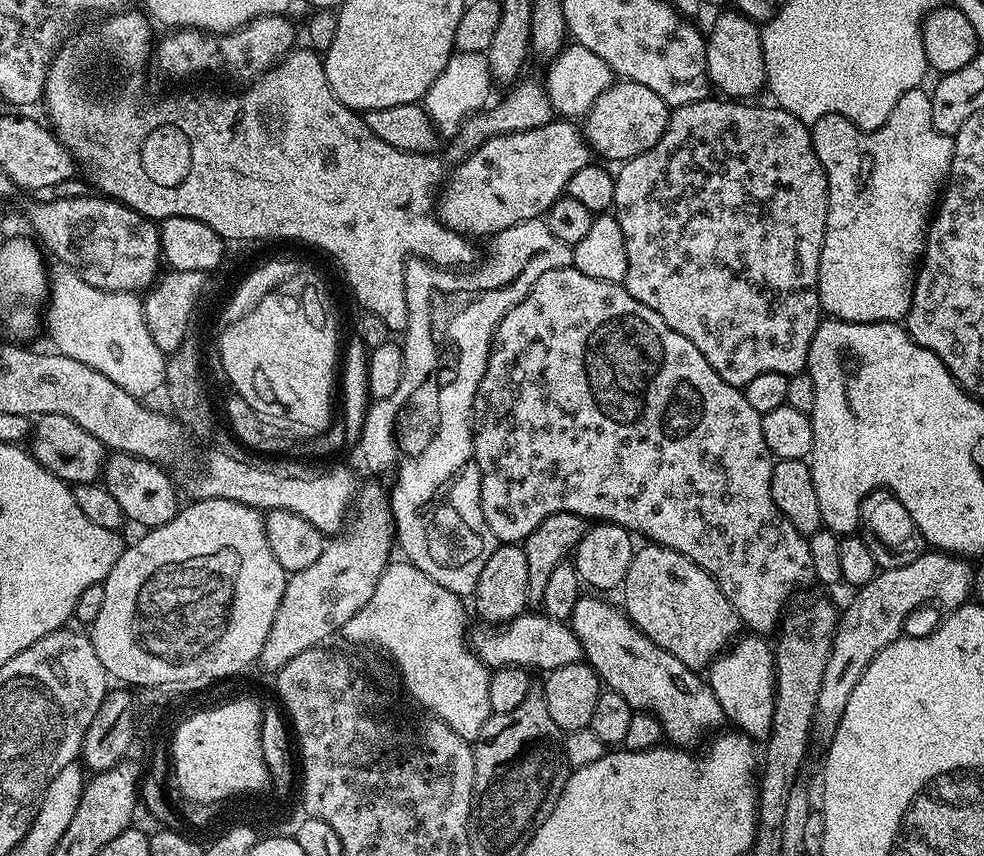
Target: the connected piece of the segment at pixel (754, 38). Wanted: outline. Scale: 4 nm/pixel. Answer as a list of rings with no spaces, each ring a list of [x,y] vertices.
[[[735,10],[721,11],[712,29],[706,32],[706,66],[708,83],[717,93],[744,102],[756,98],[766,88],[766,66],[762,54],[762,38],[757,21]]]

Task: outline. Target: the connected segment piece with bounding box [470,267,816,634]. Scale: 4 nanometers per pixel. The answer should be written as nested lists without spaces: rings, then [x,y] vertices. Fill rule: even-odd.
[[[573,267],[546,270],[546,274],[534,282],[530,294],[526,294],[526,298],[522,298],[522,302],[511,308],[502,322],[498,322],[488,351],[486,374],[482,374],[482,382],[478,382],[478,390],[474,394],[470,421],[472,456],[480,471],[480,505],[486,525],[490,526],[491,533],[499,543],[520,544],[555,512],[578,514],[592,522],[617,524],[637,537],[648,536],[644,538],[653,544],[681,552],[702,566],[702,570],[710,572],[722,594],[726,594],[730,606],[734,606],[740,615],[740,623],[745,629],[756,634],[775,633],[789,607],[788,599],[799,588],[813,583],[816,575],[814,566],[810,566],[808,537],[798,534],[798,530],[790,526],[790,518],[778,510],[770,494],[774,457],[766,446],[766,438],[762,438],[760,418],[761,413],[746,402],[741,389],[718,378],[714,366],[710,366],[710,362],[698,354],[698,346],[694,346],[694,342],[686,342],[682,334],[670,330],[670,326],[666,326],[666,322],[662,322],[662,318],[654,314],[650,306],[642,306],[638,298],[629,294],[623,283],[611,284],[598,278],[586,278],[586,274]]]

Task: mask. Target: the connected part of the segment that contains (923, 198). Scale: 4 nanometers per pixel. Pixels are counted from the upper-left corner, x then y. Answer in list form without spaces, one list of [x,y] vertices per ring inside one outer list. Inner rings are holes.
[[[923,87],[910,90],[898,98],[894,110],[890,110],[888,121],[880,128],[872,132],[865,132],[854,122],[850,122],[845,116],[838,114],[826,114],[818,118],[810,125],[814,150],[818,154],[818,162],[822,162],[826,182],[828,183],[828,209],[826,210],[826,234],[822,242],[822,254],[818,266],[818,294],[820,295],[820,306],[825,313],[828,312],[833,321],[845,324],[877,324],[878,322],[900,322],[907,317],[912,309],[912,287],[916,284],[916,273],[922,263],[924,254],[924,241],[928,238],[928,226],[934,215],[934,209],[942,195],[948,179],[948,172],[952,168],[954,155],[953,137],[942,134],[934,126],[932,117],[932,98]]]

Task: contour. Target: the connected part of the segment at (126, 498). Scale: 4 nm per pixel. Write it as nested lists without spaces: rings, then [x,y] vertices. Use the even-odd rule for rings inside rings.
[[[112,452],[104,461],[102,483],[110,494],[114,494],[118,506],[122,506],[125,517],[136,524],[144,524],[145,529],[157,528],[176,517],[176,488],[167,476],[165,469],[159,464],[150,462],[141,456]]]

